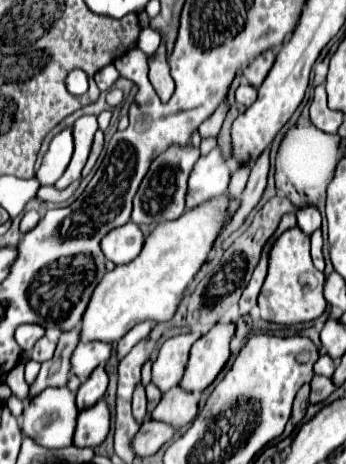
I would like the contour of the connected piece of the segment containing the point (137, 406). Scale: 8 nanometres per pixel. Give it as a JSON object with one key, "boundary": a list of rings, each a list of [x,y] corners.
{"boundary":[[[140,382],[134,390],[134,402],[132,402],[132,410],[134,410],[134,418],[142,424],[144,416],[146,416],[146,394],[144,394],[144,384]]]}

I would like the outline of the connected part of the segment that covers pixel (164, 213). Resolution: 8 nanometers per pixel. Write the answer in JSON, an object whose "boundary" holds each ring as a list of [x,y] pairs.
{"boundary":[[[172,146],[152,162],[146,178],[142,180],[142,184],[134,196],[134,210],[132,210],[134,224],[152,224],[152,222],[160,224],[166,220],[176,220],[178,216],[184,214],[184,210],[186,210],[184,208],[186,180],[188,180],[198,156],[200,156],[198,148]]]}

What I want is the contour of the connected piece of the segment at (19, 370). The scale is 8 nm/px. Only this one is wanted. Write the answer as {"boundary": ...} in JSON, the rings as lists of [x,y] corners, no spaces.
{"boundary":[[[17,364],[10,372],[5,375],[6,384],[12,388],[12,392],[14,392],[14,396],[18,396],[20,400],[24,400],[26,398],[26,394],[28,394],[28,384],[26,384],[24,378],[24,364]]]}

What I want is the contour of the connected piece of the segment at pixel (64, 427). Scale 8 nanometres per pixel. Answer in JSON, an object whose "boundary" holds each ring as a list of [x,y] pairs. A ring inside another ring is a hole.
{"boundary":[[[46,388],[24,410],[22,432],[46,448],[72,446],[74,444],[74,432],[76,432],[76,418],[78,418],[76,396],[68,388]]]}

